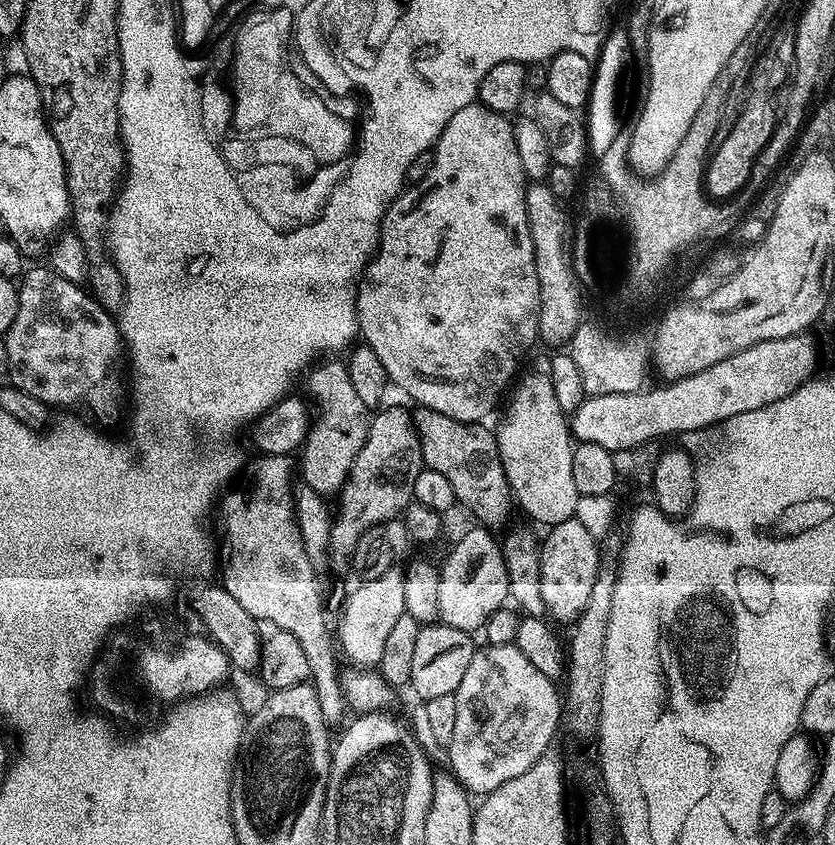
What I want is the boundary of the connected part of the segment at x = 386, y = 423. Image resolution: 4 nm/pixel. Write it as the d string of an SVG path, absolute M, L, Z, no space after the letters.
M383 408L369 419L366 442L362 442L362 450L358 450L358 458L354 458L354 466L350 466L350 474L338 493L340 509L337 507L334 512L327 554L336 572L347 573L351 569L354 546L358 546L358 538L362 538L366 530L376 524L387 525L388 520L395 516L397 519L413 503L414 482L420 469L425 467L409 409Z

